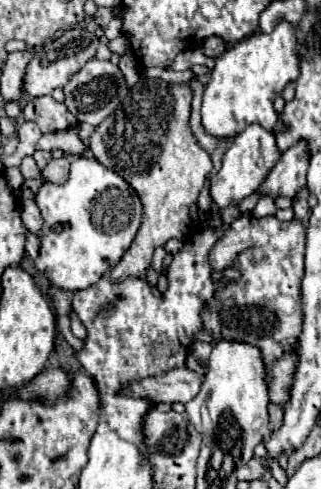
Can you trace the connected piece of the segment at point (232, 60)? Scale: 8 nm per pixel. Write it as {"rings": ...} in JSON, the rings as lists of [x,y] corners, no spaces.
{"rings":[[[279,22],[271,34],[255,32],[249,38],[239,40],[231,50],[217,58],[211,72],[211,80],[203,92],[203,126],[211,136],[233,138],[245,124],[261,124],[273,130],[277,122],[277,112],[273,100],[283,92],[289,82],[299,78],[299,52],[295,50],[295,26],[289,22]]]}

